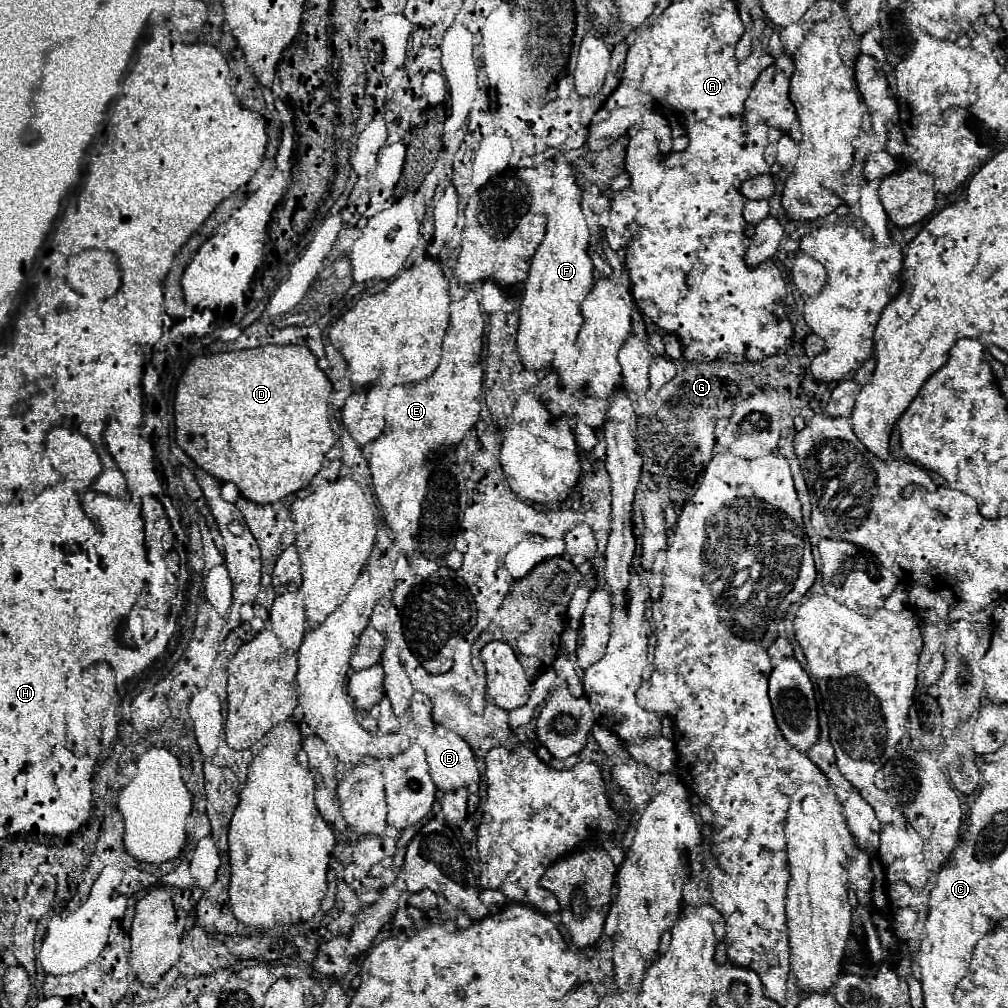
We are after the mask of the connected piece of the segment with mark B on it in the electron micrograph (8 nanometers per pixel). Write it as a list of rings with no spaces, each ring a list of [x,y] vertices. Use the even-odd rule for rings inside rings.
[[[454,731],[432,739],[426,747],[426,761],[432,783],[444,791],[478,781],[472,749]]]

